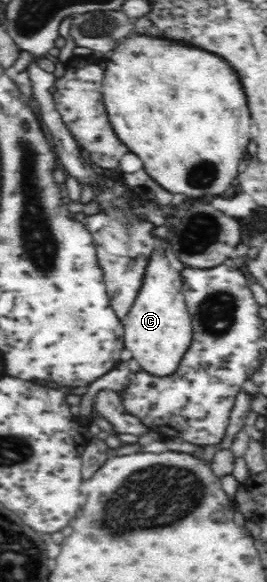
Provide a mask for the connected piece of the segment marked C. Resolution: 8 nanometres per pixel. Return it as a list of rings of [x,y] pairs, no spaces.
[[[156,249],[156,255],[149,259],[146,273],[143,277],[143,285],[128,312],[128,315],[121,320],[124,326],[124,344],[125,352],[128,357],[134,357],[140,367],[144,367],[143,371],[149,375],[168,377],[175,373],[176,368],[183,358],[184,353],[190,348],[193,336],[193,327],[191,317],[185,304],[185,297],[181,283],[181,270],[172,266],[170,258],[164,254],[164,249]]]

